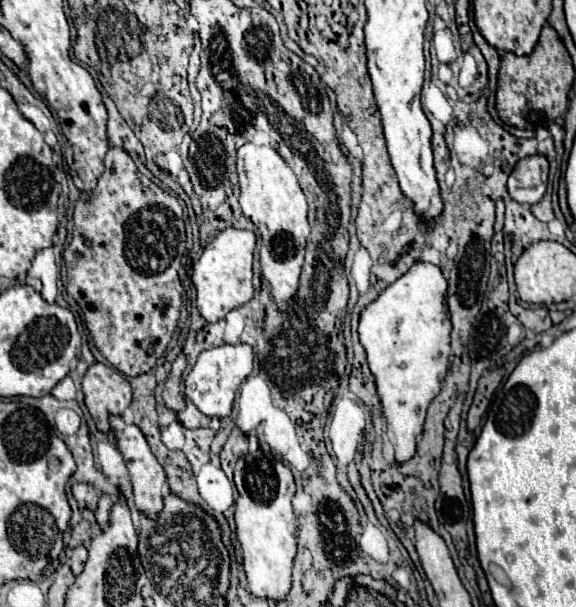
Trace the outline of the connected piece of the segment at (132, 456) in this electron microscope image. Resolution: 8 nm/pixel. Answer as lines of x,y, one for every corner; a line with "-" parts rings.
110,415
110,425
114,429
114,435
118,439
120,445
120,453
126,461
128,473
130,473
130,481
132,481
132,491
134,491
134,503
138,507
140,513
144,513
148,519
158,519
158,515
164,509
164,491
166,491
166,473
162,469
162,465
156,461
156,457
152,455
142,431
136,425
126,425
122,417
114,417

